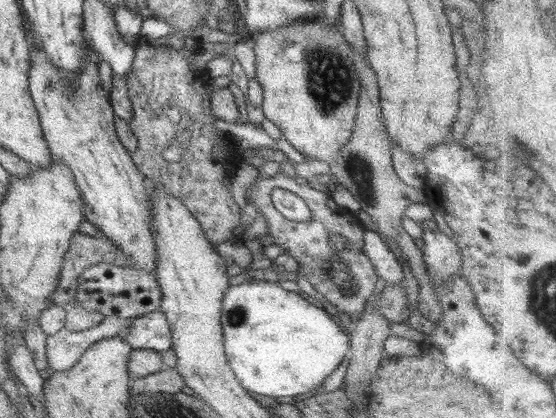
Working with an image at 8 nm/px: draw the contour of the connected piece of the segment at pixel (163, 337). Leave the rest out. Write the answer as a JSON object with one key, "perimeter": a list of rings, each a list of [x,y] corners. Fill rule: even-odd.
{"perimeter":[[[159,308],[154,312],[136,317],[120,335],[134,349],[155,350],[159,353],[172,348],[172,331],[168,319]]]}

